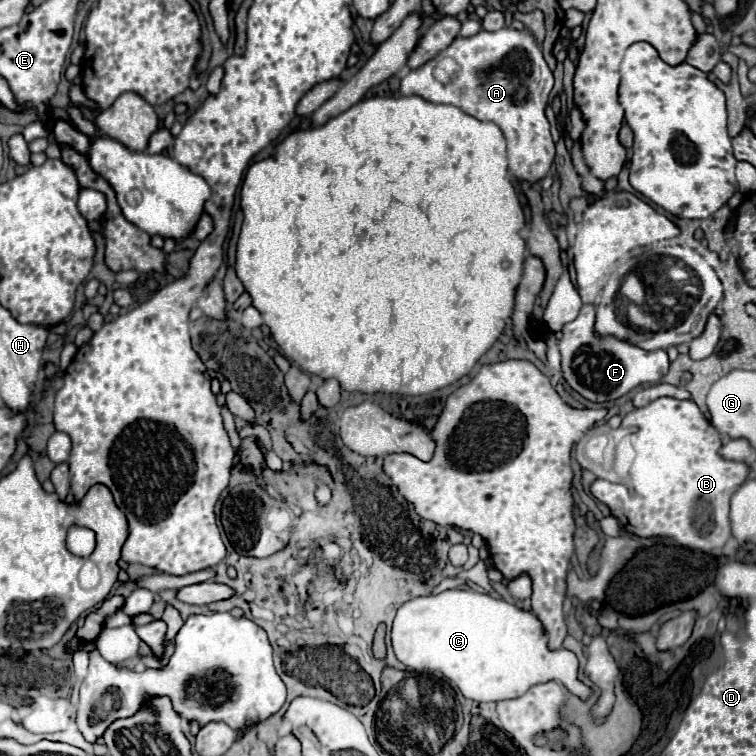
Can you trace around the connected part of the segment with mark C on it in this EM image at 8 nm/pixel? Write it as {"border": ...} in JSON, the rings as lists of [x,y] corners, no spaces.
{"border":[[[444,590],[440,594],[418,596],[402,604],[392,624],[392,648],[396,658],[406,668],[416,672],[440,672],[460,688],[464,698],[474,702],[514,700],[528,692],[534,684],[544,684],[550,680],[560,682],[580,700],[588,700],[594,694],[594,690],[578,678],[580,664],[576,654],[566,648],[548,648],[546,630],[532,610],[522,610],[506,600],[498,600],[476,590]]]}

